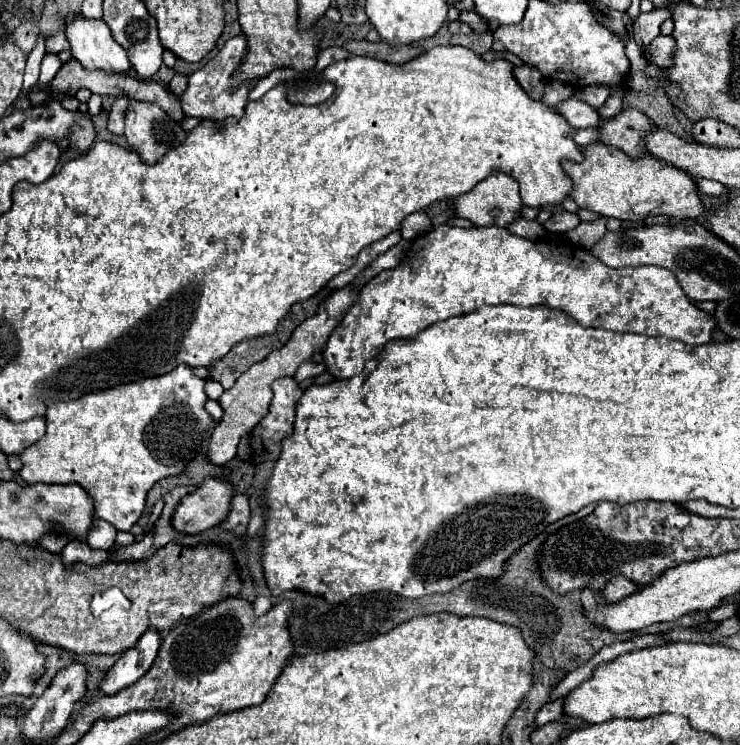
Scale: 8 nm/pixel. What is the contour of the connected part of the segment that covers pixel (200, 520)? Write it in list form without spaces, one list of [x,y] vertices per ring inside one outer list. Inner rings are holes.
[[[205,478],[201,486],[187,494],[173,512],[173,528],[181,534],[199,534],[217,526],[231,506],[233,488],[219,478]]]

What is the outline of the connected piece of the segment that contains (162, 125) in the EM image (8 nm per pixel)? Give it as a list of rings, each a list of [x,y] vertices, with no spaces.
[[[129,100],[125,114],[125,138],[147,164],[157,162],[169,148],[179,146],[185,136],[187,134],[181,126],[171,120],[163,108],[157,108],[157,104]]]

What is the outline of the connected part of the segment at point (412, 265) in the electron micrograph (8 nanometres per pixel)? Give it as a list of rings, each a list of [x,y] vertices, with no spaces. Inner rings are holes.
[[[439,226],[413,240],[409,256],[393,270],[383,270],[369,280],[355,304],[347,310],[341,324],[333,330],[325,350],[325,368],[333,378],[351,378],[363,370],[363,364],[379,354],[379,350],[395,338],[413,338],[429,324],[451,318],[455,314],[467,314],[487,304],[517,304],[517,306],[549,306],[569,314],[583,326],[605,328],[613,332],[639,332],[647,336],[675,338],[685,344],[707,344],[715,328],[715,318],[699,310],[681,286],[673,272],[657,266],[637,268],[609,268],[595,256],[573,244],[553,244],[547,240],[529,240],[511,234],[499,226]]]

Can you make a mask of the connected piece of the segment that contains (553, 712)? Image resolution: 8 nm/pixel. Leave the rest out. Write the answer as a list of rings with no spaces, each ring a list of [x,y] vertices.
[[[563,698],[545,704],[545,706],[537,712],[537,716],[535,716],[535,728],[541,728],[541,726],[545,726],[545,724],[549,724],[549,722],[555,722],[555,720],[559,720],[561,716],[563,716]]]

